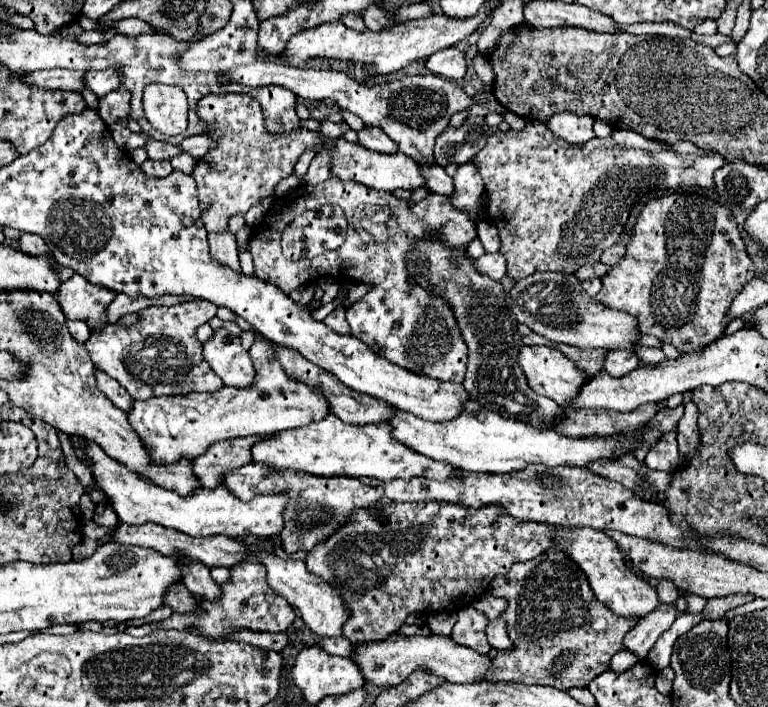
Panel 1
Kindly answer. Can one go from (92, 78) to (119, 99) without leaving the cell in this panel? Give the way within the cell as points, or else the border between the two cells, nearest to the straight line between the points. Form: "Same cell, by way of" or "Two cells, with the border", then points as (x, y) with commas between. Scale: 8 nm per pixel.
Two cells, with the border (99, 99), (102, 98), (102, 96), (105, 96), (106, 94), (109, 94), (110, 92), (113, 92), (114, 90), (121, 88), (122, 86)

